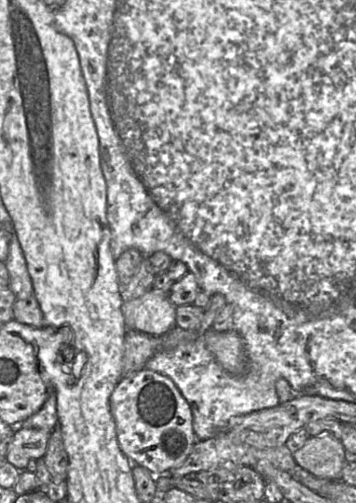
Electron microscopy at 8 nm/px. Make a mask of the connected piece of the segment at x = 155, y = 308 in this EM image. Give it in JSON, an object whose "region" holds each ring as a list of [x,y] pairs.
{"region":[[[152,288],[139,298],[124,301],[122,312],[128,330],[164,335],[176,327],[176,305],[168,295]]]}

